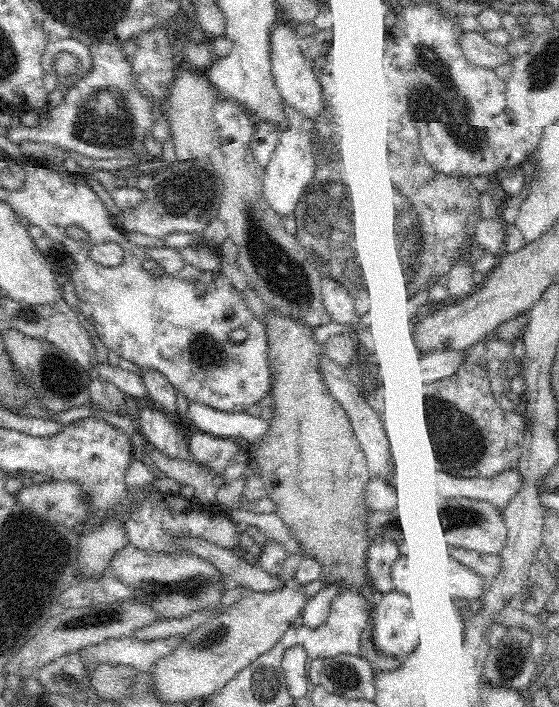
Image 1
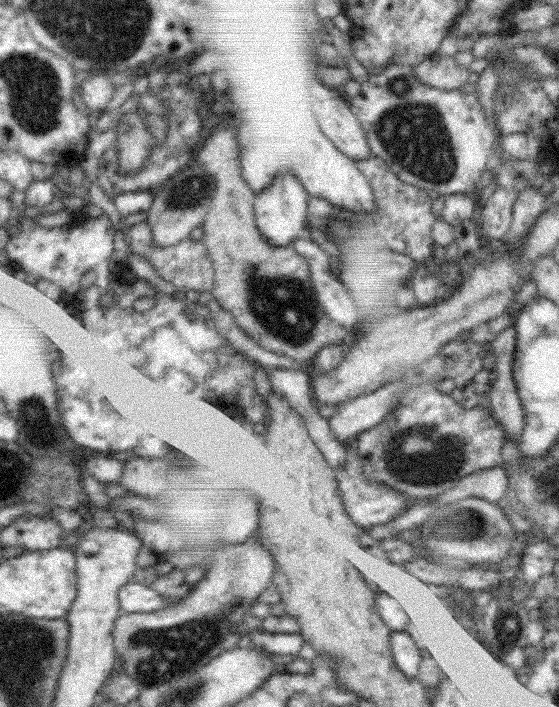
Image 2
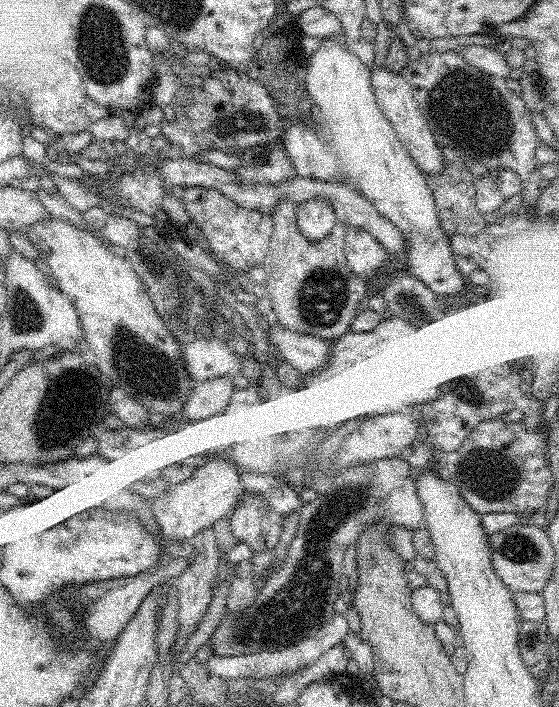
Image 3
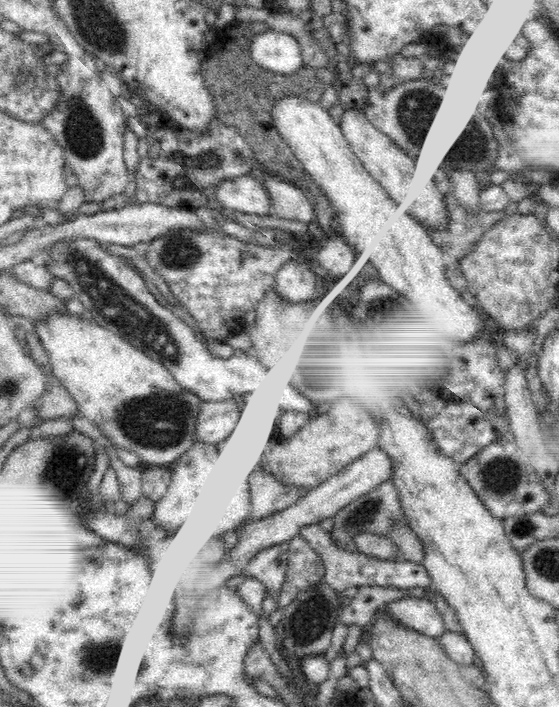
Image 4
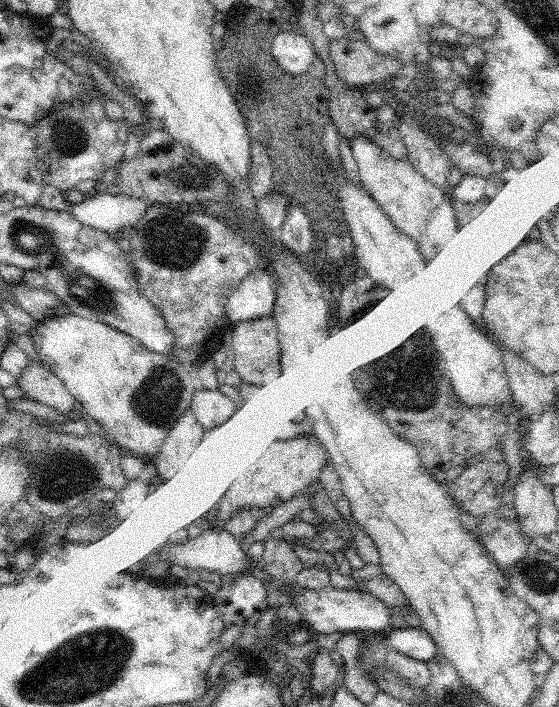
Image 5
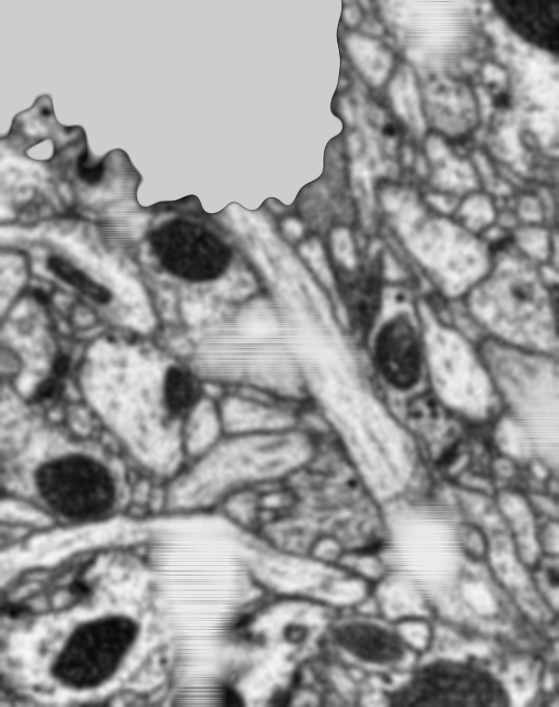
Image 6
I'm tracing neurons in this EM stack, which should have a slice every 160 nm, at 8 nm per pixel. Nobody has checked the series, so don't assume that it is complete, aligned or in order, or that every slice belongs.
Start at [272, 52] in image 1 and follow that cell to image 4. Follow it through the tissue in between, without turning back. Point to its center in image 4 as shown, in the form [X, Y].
[386, 162]

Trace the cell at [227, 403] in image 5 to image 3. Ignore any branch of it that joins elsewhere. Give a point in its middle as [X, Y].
[208, 399]

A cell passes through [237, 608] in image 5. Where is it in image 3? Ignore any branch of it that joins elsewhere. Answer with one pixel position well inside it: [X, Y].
[251, 520]

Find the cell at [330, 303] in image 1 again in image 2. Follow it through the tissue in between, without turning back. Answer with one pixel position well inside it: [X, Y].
[338, 303]

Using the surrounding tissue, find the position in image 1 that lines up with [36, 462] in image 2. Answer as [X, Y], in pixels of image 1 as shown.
[96, 376]

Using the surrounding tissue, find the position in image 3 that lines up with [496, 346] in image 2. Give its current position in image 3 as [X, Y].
[558, 378]

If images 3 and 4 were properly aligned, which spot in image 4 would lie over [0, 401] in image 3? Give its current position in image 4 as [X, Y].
[2, 463]

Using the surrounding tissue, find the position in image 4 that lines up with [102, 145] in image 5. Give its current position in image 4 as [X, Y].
[121, 156]

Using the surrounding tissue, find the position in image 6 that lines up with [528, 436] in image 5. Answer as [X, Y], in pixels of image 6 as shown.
[498, 420]

